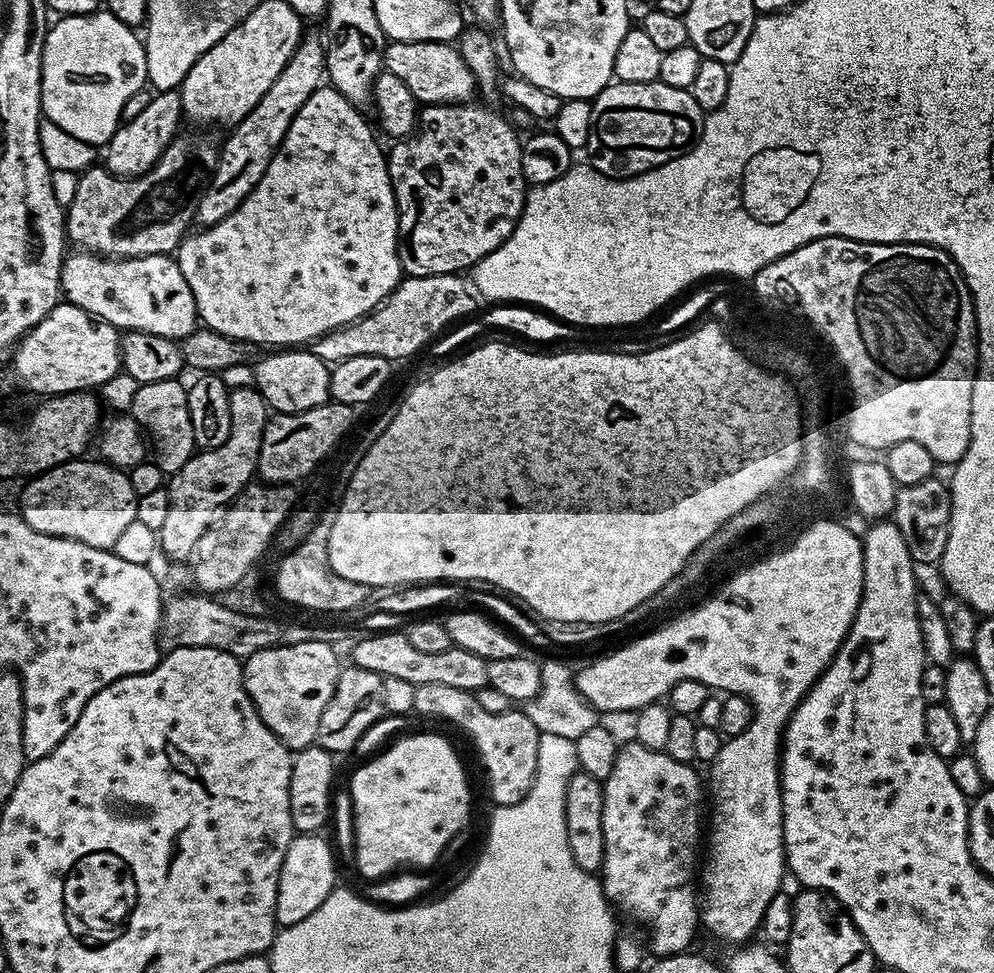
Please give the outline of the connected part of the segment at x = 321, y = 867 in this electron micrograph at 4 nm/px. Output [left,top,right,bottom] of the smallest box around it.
[277,834,337,926]

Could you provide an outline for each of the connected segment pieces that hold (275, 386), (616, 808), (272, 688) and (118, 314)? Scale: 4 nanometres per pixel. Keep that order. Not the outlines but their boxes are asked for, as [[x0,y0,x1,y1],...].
[[254,350,330,414],[603,742,706,957],[243,642,341,750],[60,250,198,342]]

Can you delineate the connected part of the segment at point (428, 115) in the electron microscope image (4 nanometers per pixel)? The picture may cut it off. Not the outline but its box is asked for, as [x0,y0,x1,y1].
[387,103,526,276]

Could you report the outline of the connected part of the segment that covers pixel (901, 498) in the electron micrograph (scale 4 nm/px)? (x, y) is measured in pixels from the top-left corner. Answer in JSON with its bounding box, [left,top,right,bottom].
[891,478,952,565]

